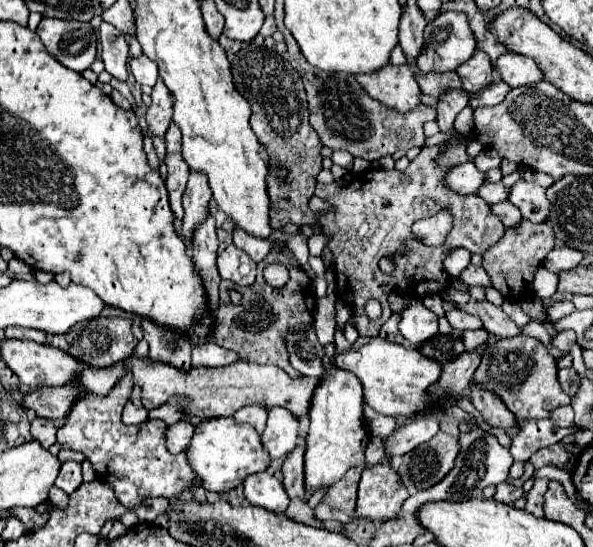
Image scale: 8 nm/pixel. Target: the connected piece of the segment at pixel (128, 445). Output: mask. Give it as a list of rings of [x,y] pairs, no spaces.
[[[120,382],[108,398],[84,398],[84,402],[76,402],[76,406],[72,406],[72,414],[68,414],[64,426],[58,430],[58,444],[62,448],[84,452],[84,456],[92,462],[96,476],[112,486],[116,498],[126,508],[136,508],[144,498],[154,494],[176,498],[194,482],[194,474],[188,468],[184,452],[176,456],[168,452],[164,440],[166,424],[162,420],[146,420],[138,426],[124,426],[120,422],[122,408],[130,392],[132,382]]]

